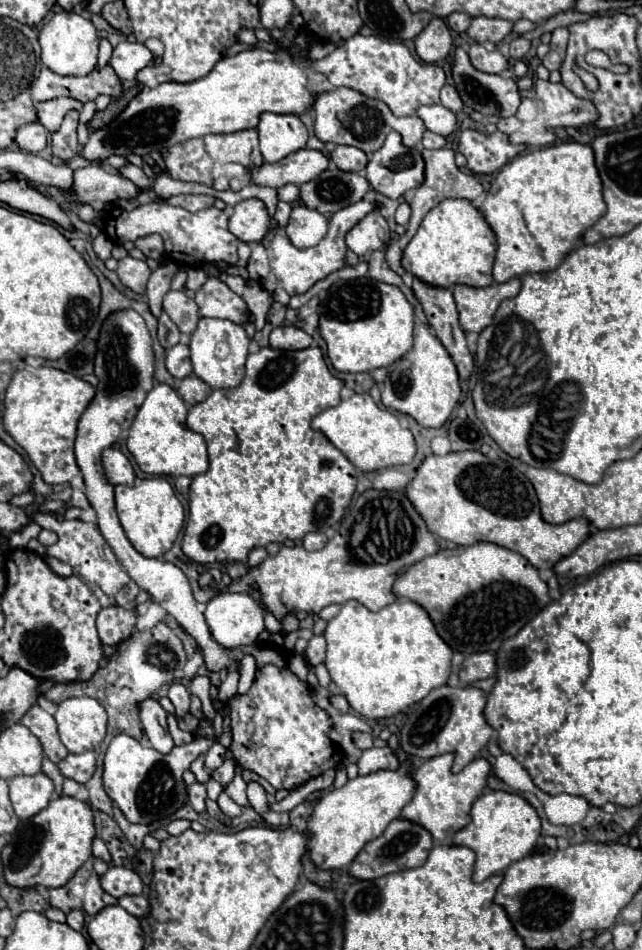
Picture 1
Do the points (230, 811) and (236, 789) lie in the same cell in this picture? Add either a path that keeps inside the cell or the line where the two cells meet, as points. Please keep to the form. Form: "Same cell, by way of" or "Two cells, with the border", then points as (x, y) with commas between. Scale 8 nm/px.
Two cells, with the border (224, 792), (237, 805), (246, 810)

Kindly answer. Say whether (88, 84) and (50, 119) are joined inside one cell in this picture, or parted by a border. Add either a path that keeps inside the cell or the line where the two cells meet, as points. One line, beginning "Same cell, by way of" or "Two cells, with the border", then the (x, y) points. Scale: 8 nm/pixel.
Two cells, with the border (34, 102), (50, 101), (51, 99), (58, 99), (59, 97), (64, 97), (76, 99), (76, 102), (81, 102), (83, 104)

